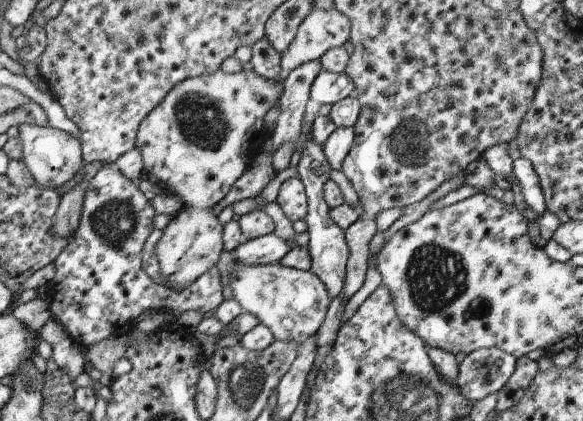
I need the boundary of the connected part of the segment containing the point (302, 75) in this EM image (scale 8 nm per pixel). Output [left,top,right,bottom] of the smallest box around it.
[272,60,322,153]

